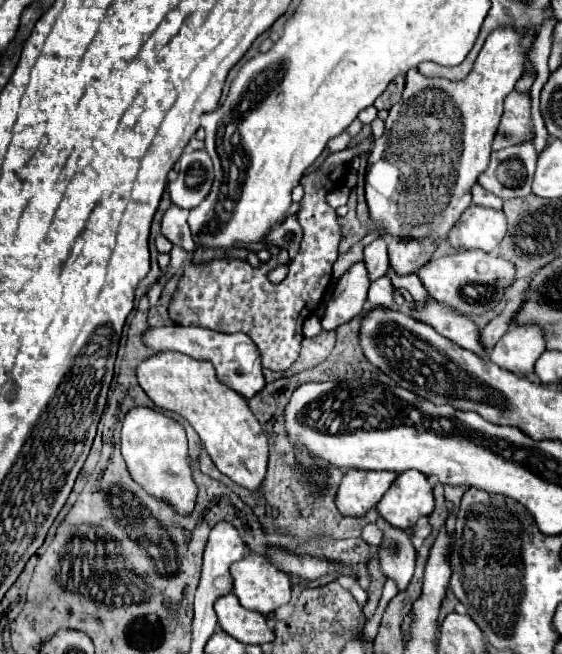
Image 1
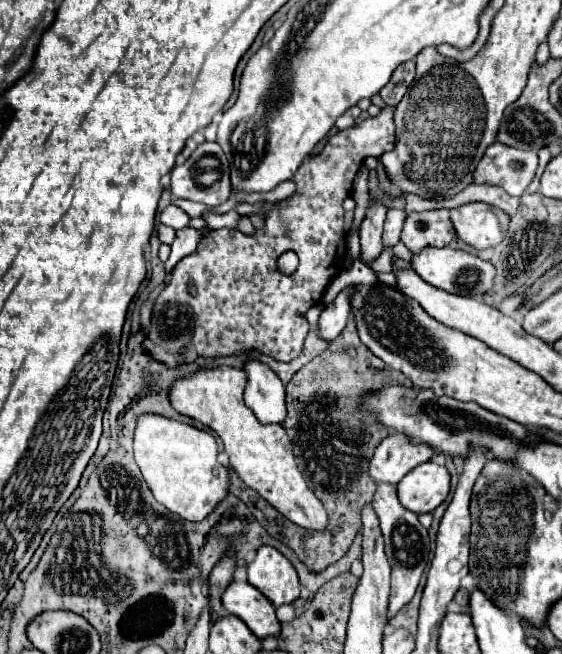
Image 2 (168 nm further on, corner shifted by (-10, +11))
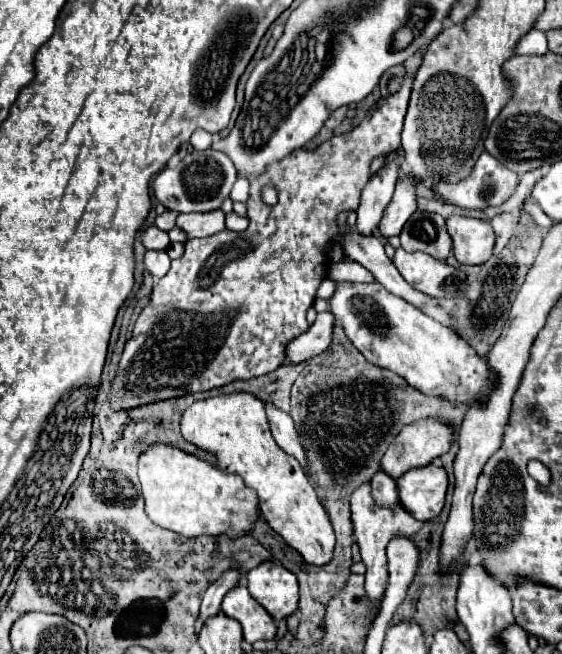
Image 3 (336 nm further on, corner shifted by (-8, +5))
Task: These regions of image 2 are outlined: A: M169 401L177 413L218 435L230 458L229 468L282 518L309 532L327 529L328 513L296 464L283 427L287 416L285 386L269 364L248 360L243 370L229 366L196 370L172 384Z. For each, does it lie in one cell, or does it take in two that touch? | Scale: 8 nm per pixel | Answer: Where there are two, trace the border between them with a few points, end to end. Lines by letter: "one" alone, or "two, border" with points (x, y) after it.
A: two, border (242, 371), (247, 377), (242, 398), (253, 415), (263, 424), (277, 423), (282, 425)

